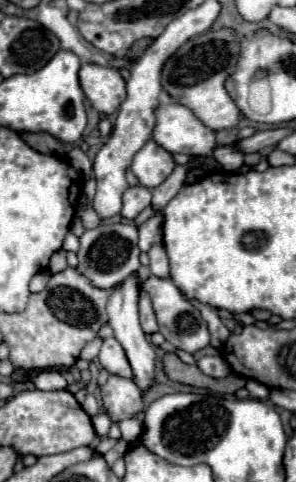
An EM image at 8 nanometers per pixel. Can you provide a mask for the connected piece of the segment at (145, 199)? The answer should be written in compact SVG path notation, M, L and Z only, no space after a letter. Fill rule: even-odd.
M129 187L123 193L123 209L121 215L133 221L147 205L151 205L151 189L147 187Z

